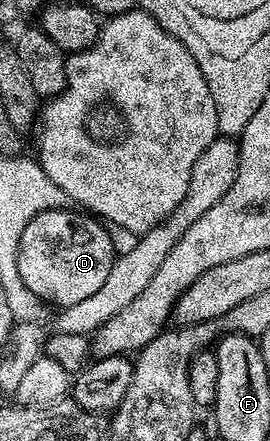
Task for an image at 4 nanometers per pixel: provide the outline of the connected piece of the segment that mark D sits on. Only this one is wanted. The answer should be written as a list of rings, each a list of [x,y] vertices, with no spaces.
[[[77,209],[39,213],[31,225],[23,229],[17,250],[19,277],[23,277],[23,285],[27,285],[35,297],[57,309],[91,297],[91,293],[107,281],[107,273],[111,273],[115,258],[115,239],[109,236],[108,230],[110,228],[102,220]]]

